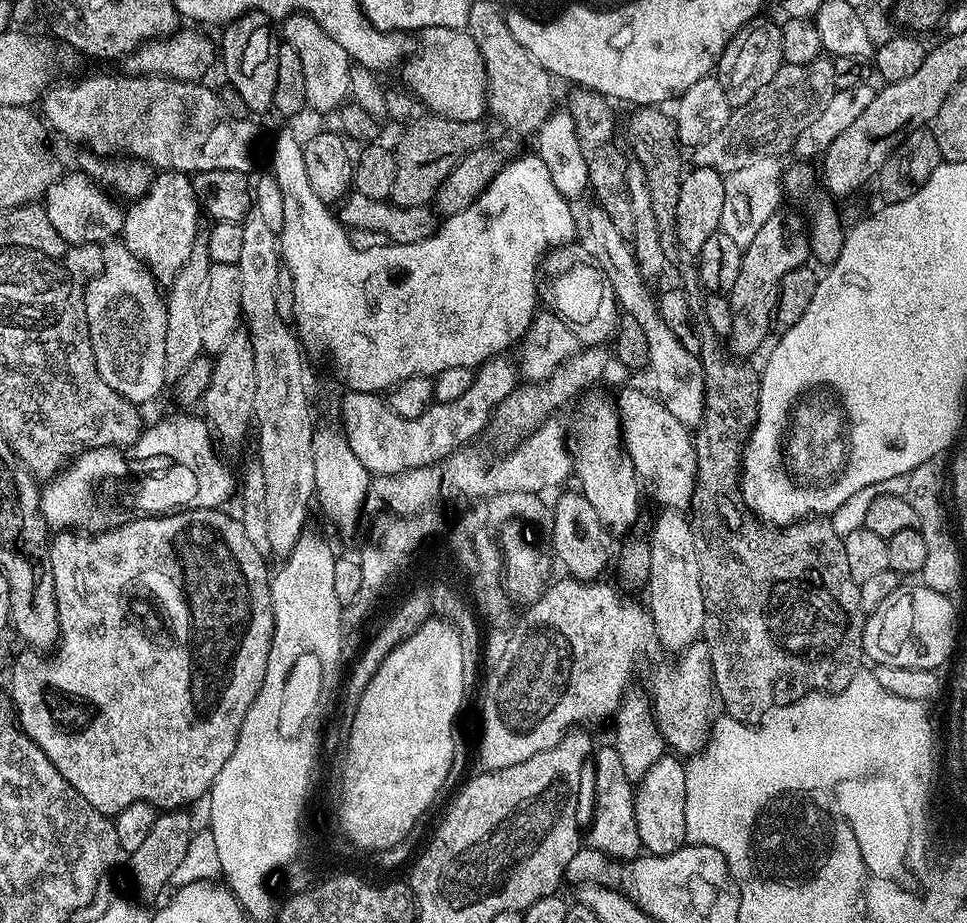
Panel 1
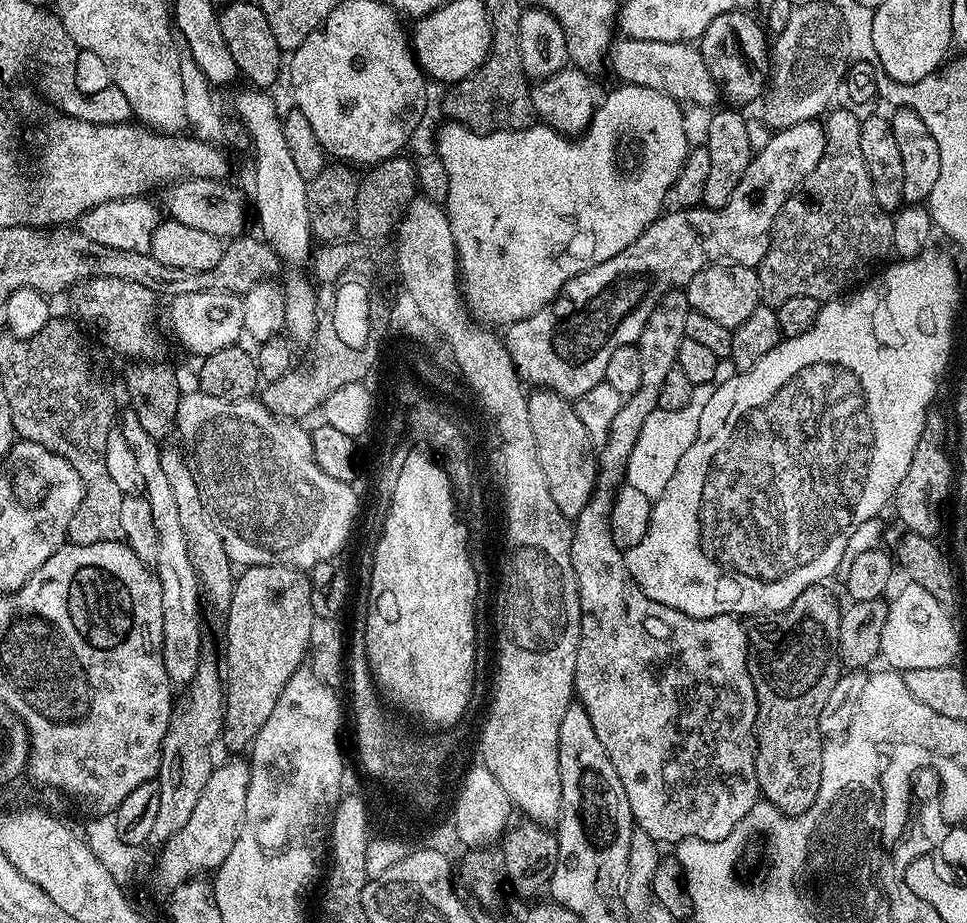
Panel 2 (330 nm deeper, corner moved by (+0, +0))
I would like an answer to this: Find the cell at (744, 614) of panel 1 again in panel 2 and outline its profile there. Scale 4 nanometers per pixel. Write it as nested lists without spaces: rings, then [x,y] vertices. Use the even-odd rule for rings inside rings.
[[[813,584],[812,587],[802,590],[798,598],[786,610],[781,612],[769,612],[759,618],[753,619],[747,625],[748,629],[748,665],[754,682],[754,694],[758,702],[758,714],[756,715],[756,773],[760,783],[760,791],[763,799],[775,805],[775,807],[787,808],[788,812],[800,812],[811,804],[812,796],[817,792],[817,780],[820,775],[820,747],[816,735],[817,713],[821,704],[827,700],[829,688],[834,687],[842,675],[840,663],[840,651],[838,650],[838,626],[840,625],[841,605],[836,605],[836,600],[827,592],[824,584]]]

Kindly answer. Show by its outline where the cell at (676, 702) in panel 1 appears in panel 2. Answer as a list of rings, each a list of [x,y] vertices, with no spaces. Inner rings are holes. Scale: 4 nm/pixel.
[[[673,290],[665,294],[658,301],[656,308],[650,314],[646,326],[642,330],[638,343],[635,345],[638,355],[642,361],[642,382],[638,390],[634,390],[632,396],[627,397],[621,403],[618,414],[614,417],[614,423],[610,425],[608,441],[602,445],[598,452],[598,484],[592,501],[584,507],[582,514],[575,517],[572,529],[572,545],[570,554],[572,555],[572,565],[576,581],[580,587],[580,623],[582,631],[580,633],[580,649],[578,650],[578,662],[574,670],[574,696],[590,714],[590,722],[594,722],[594,734],[598,734],[598,742],[606,746],[606,754],[610,754],[610,762],[614,762],[614,770],[618,770],[618,778],[622,778],[622,790],[626,790],[626,798],[630,802],[630,810],[635,827],[639,831],[650,834],[661,845],[670,844],[676,846],[680,841],[688,838],[705,839],[706,842],[718,842],[724,839],[744,818],[757,801],[761,799],[760,783],[756,773],[756,715],[758,714],[758,702],[754,694],[754,682],[750,674],[748,665],[748,629],[735,616],[715,616],[714,618],[690,618],[670,606],[662,606],[646,594],[634,582],[630,570],[626,570],[624,565],[624,552],[612,541],[612,531],[608,525],[608,516],[612,512],[612,501],[614,499],[611,491],[621,483],[628,467],[630,450],[634,450],[634,442],[638,442],[638,434],[650,418],[650,414],[655,410],[658,402],[658,393],[662,391],[662,381],[666,374],[676,367],[676,355],[680,341],[684,339],[686,330],[686,314],[689,311],[688,298],[683,291]]]

